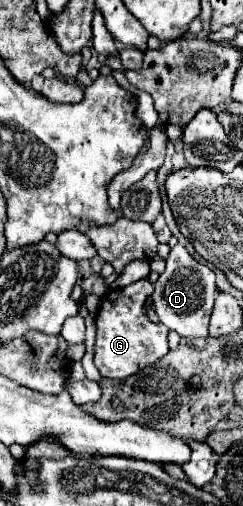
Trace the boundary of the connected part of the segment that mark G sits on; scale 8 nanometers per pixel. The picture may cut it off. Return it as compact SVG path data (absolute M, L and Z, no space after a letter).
M142 278L130 286L108 290L106 296L102 296L96 314L98 330L94 342L94 364L104 378L124 380L168 354L168 344L166 344L168 328L164 324L152 322L144 312L144 304L152 294L152 290L154 290L152 282L148 278Z

